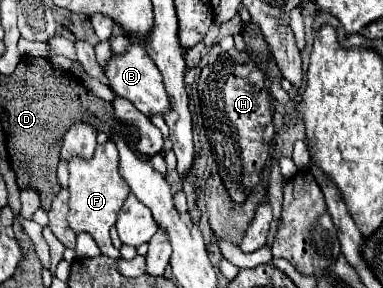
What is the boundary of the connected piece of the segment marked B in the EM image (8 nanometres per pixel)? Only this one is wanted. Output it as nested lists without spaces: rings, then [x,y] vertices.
[[[134,43],[124,55],[112,55],[112,59],[106,65],[106,77],[110,81],[112,91],[118,97],[128,99],[146,117],[152,117],[152,115],[162,115],[164,117],[170,111],[170,99],[166,95],[162,75],[158,71],[158,67],[150,61],[150,57],[148,57],[148,53],[142,45]]]

